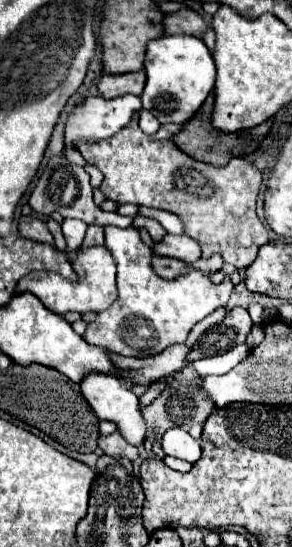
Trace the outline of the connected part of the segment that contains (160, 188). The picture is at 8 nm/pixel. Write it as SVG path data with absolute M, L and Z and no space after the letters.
M132 118L132 122L124 130L120 130L120 134L116 134L116 138L108 142L84 144L78 152L86 158L88 164L94 164L104 174L100 190L106 194L108 200L114 200L118 204L162 208L184 218L186 234L200 244L202 258L220 254L224 262L232 264L236 270L242 270L256 260L258 248L268 242L268 232L256 214L256 198L260 194L262 174L256 166L242 158L232 158L224 168L198 162L184 154L180 148L176 148L172 140L154 140L152 136L144 134L138 126L138 118Z

